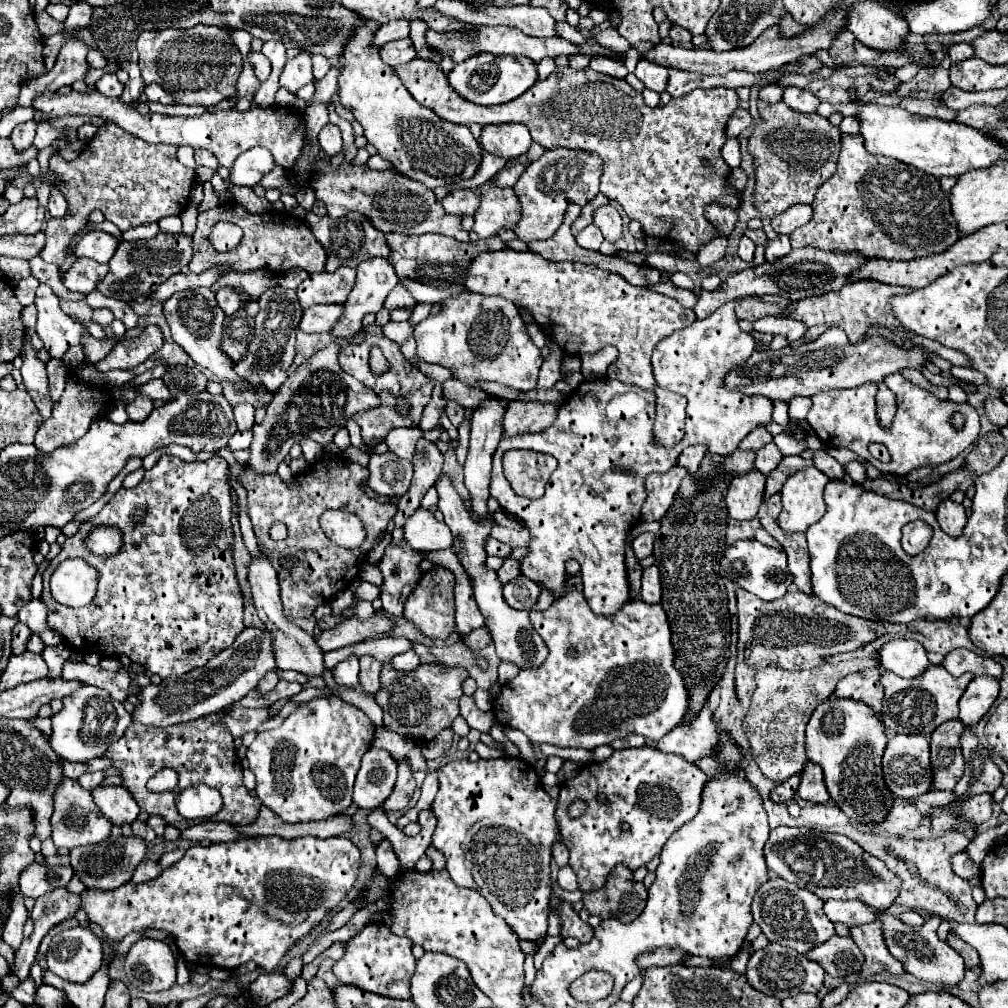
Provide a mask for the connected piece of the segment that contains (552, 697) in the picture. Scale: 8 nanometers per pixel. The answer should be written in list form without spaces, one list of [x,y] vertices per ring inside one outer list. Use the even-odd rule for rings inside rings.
[[[570,592],[564,598],[556,600],[548,610],[544,612],[530,612],[530,622],[534,626],[534,630],[542,636],[544,644],[548,646],[548,658],[544,660],[544,664],[540,664],[538,668],[520,668],[518,676],[514,680],[510,680],[508,684],[502,686],[502,690],[498,692],[498,696],[492,700],[492,710],[496,714],[496,720],[502,726],[508,728],[516,728],[520,732],[524,732],[534,744],[554,744],[560,748],[586,748],[586,750],[594,750],[602,744],[610,744],[616,738],[624,738],[630,734],[640,734],[644,738],[650,740],[660,740],[664,734],[668,734],[668,730],[672,730],[672,726],[678,726],[688,710],[688,692],[684,686],[684,678],[682,674],[674,668],[674,648],[672,648],[672,640],[670,640],[670,626],[666,622],[666,614],[662,610],[660,604],[646,604],[640,598],[634,598],[632,602],[628,602],[628,606],[620,608],[616,614],[612,616],[598,616],[590,610],[590,606],[586,604],[586,600],[582,598],[580,592]],[[568,650],[574,650],[576,656],[568,656]]]

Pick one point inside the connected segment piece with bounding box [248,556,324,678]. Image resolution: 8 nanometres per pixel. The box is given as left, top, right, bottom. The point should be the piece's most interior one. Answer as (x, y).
(293, 649)

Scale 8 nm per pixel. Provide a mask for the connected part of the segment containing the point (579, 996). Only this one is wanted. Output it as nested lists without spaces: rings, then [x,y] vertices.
[[[588,972],[572,982],[572,996],[580,1002],[595,1002],[610,992],[610,976],[606,972]]]

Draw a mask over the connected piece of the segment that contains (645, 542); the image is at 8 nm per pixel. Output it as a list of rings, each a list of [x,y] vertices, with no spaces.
[[[652,532],[640,534],[640,536],[632,542],[634,556],[636,556],[638,560],[644,560],[646,556],[650,556],[650,554],[652,554],[652,544],[654,544],[654,534],[652,534]]]

